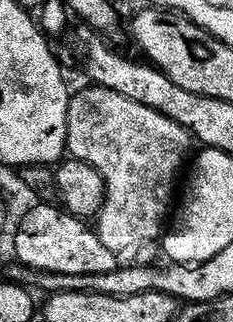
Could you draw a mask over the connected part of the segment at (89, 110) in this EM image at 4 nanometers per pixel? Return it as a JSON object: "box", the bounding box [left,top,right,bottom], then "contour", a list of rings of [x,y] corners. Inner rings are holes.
{"box":[66,84,192,252],"contour":[[[86,84],[83,90],[70,94],[66,113],[66,150],[69,157],[92,164],[102,177],[102,207],[96,215],[96,229],[104,248],[123,252],[133,246],[142,246],[154,237],[155,241],[163,233],[162,221],[174,194],[174,181],[178,178],[178,169],[186,153],[187,158],[191,153],[190,146],[192,139],[189,132],[176,124],[176,120],[156,112],[156,108],[148,108],[148,104],[139,104],[137,100],[128,100],[128,96],[120,96],[120,92],[112,92],[112,88]]]}

